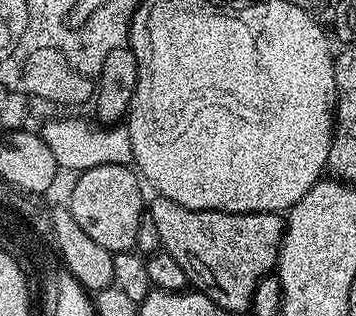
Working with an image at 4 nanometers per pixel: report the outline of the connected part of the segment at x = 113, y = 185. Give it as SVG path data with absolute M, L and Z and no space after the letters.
M104 164L81 171L75 178L78 179L70 190L68 209L76 224L80 224L80 228L100 244L100 248L108 248L113 255L134 250L140 220L144 216L143 183L139 175L130 166Z

